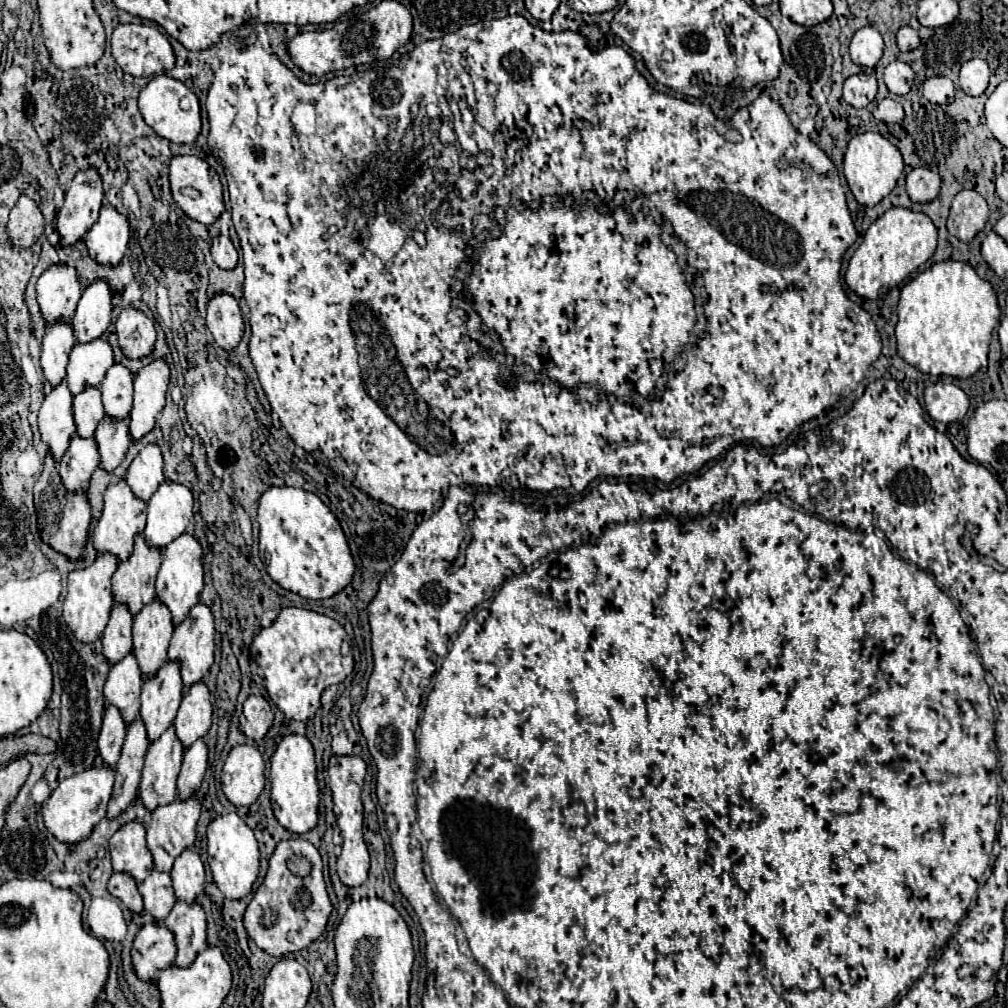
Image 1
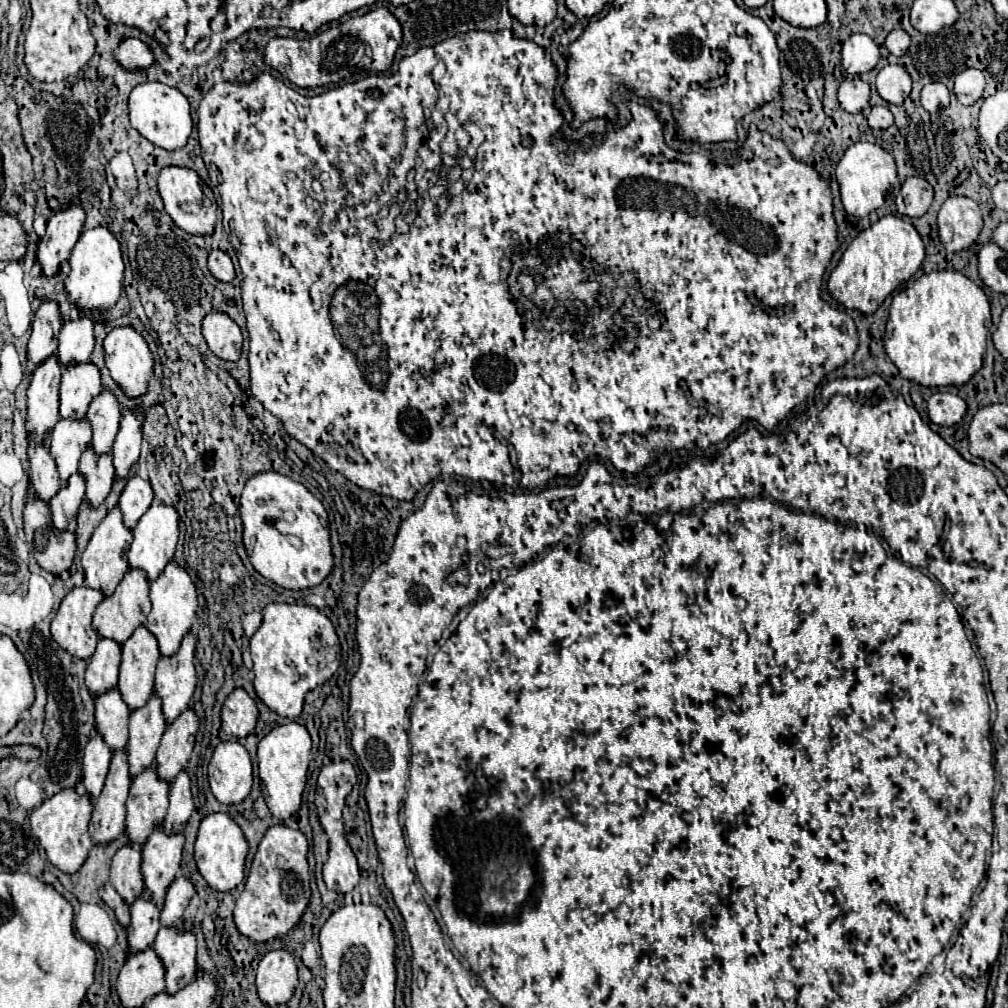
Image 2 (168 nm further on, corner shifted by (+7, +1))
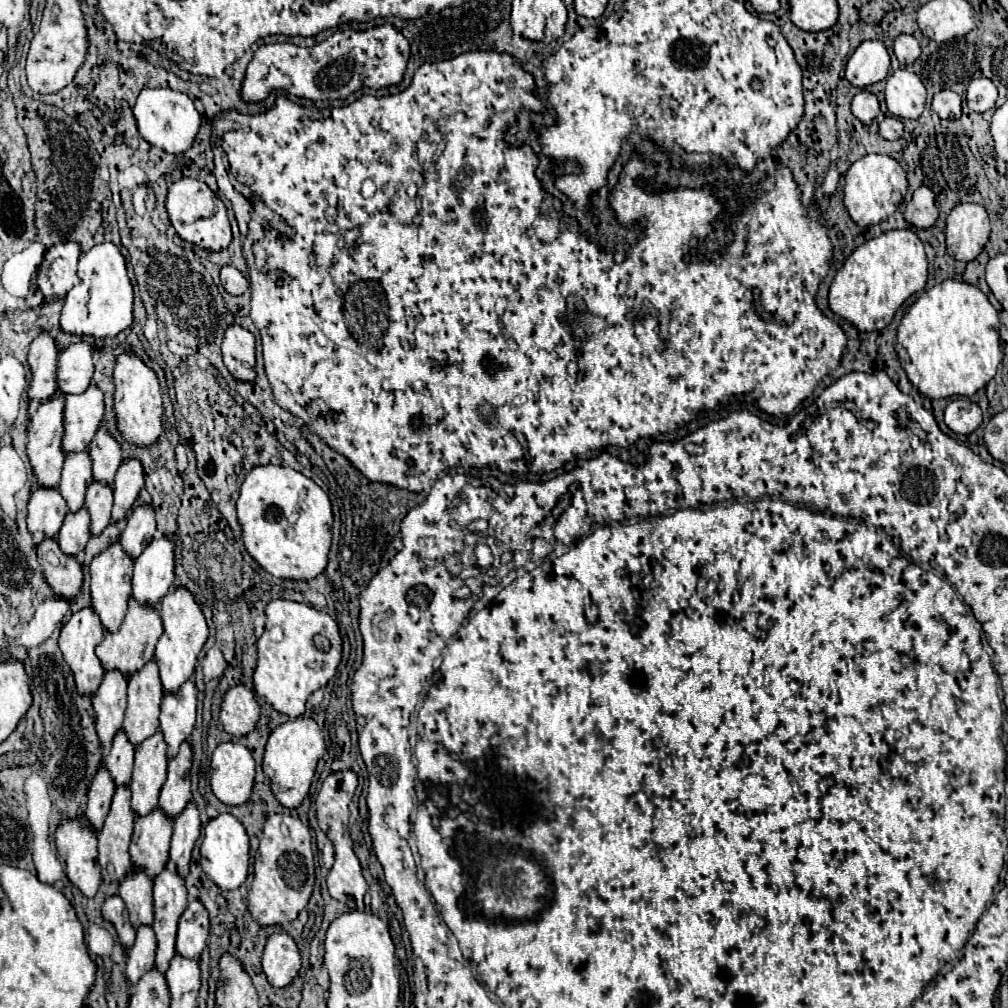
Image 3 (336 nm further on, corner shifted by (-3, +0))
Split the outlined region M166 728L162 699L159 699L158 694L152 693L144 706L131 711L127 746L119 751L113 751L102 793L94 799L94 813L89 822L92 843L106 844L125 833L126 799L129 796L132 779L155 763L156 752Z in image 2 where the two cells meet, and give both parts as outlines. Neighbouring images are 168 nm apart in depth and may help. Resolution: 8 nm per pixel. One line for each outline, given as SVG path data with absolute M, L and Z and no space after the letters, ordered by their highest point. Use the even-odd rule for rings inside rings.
M152 693L144 706L131 711L126 751L130 776L141 774L155 763L156 752L167 728L162 699Z
M121 748L119 751L113 751L102 793L94 799L94 813L89 822L89 834L92 843L106 844L118 839L121 834L125 833L126 799L129 796L132 779L126 749Z

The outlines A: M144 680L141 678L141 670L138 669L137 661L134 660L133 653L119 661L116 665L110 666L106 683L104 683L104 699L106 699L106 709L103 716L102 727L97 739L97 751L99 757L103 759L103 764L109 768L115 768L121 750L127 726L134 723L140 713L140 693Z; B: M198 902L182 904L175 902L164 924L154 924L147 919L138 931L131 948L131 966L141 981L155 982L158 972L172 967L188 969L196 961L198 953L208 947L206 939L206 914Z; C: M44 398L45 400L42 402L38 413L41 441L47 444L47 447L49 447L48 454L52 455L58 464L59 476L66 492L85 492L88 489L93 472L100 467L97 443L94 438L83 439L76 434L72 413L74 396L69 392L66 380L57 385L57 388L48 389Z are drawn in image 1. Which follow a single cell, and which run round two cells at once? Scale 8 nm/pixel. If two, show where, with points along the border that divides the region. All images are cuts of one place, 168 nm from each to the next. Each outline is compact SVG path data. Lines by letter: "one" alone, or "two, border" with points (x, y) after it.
A: two, border (106, 706), (111, 704), (120, 714), (121, 719), (128, 725)
B: two, border (164, 923), (164, 926), (173, 935), (173, 944), (176, 947), (174, 963)
C: two, border (75, 433), (71, 437), (61, 460), (57, 463)

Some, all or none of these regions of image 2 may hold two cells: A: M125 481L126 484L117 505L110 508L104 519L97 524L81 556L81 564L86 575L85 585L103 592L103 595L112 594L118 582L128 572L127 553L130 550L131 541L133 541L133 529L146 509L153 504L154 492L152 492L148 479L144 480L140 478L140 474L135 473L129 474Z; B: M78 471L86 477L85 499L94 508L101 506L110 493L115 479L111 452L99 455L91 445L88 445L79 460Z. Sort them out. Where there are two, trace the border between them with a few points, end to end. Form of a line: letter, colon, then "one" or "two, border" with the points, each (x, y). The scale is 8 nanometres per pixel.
A: two, border (118, 504), (123, 522), (132, 529)
B: one

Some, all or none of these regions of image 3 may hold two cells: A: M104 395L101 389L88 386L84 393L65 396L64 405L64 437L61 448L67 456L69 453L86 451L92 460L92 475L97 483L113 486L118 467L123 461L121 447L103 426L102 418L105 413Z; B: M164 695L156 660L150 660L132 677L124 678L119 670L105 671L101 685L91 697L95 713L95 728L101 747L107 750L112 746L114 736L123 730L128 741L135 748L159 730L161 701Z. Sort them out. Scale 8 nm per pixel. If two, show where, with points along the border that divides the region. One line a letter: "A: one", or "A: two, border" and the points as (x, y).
A: two, border (100, 425), (89, 442), (89, 451)
B: two, border (127, 678), (126, 708), (122, 720), (123, 729)

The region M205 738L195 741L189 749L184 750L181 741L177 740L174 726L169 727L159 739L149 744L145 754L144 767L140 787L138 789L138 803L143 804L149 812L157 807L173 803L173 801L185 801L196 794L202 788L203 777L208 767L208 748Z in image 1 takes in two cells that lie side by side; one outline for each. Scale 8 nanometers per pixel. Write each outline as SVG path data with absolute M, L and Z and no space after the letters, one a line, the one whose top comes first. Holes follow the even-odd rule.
M174 726L169 727L159 739L149 744L145 754L144 767L140 787L138 789L138 803L143 804L149 812L155 811L157 807L173 803L177 800L177 778L183 762L184 747L181 741L177 740Z
M205 738L195 741L184 750L183 762L177 778L177 800L185 801L202 788L208 767L208 748Z

